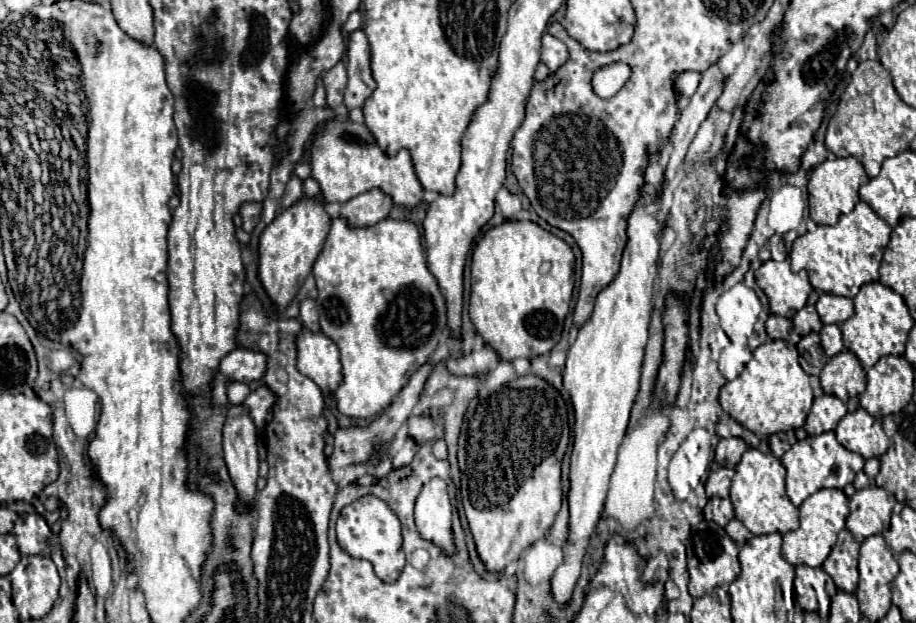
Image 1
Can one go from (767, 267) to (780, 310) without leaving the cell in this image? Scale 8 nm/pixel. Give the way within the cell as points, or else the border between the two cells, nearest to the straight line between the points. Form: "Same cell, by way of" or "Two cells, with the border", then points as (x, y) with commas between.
Same cell, by way of (779, 294), (776, 307)

